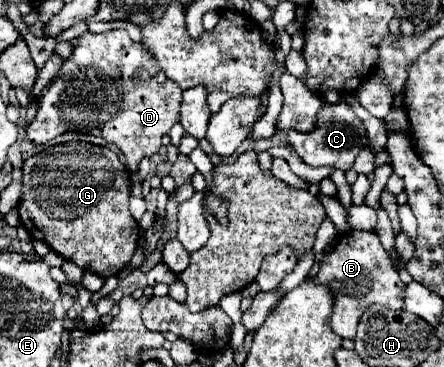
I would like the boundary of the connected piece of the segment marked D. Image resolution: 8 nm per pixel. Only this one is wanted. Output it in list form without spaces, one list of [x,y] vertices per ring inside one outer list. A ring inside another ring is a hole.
[[[109,30],[101,34],[85,32],[77,36],[71,44],[73,44],[71,56],[63,62],[59,70],[59,74],[63,76],[53,78],[41,92],[39,112],[31,122],[31,126],[27,128],[27,138],[33,144],[47,144],[59,134],[73,130],[101,136],[107,142],[113,142],[121,150],[129,172],[139,170],[139,162],[159,152],[163,134],[167,134],[169,128],[179,120],[179,104],[183,90],[179,88],[179,84],[175,84],[165,76],[155,56],[151,56],[151,52],[143,48],[143,44],[133,42],[125,30]]]

